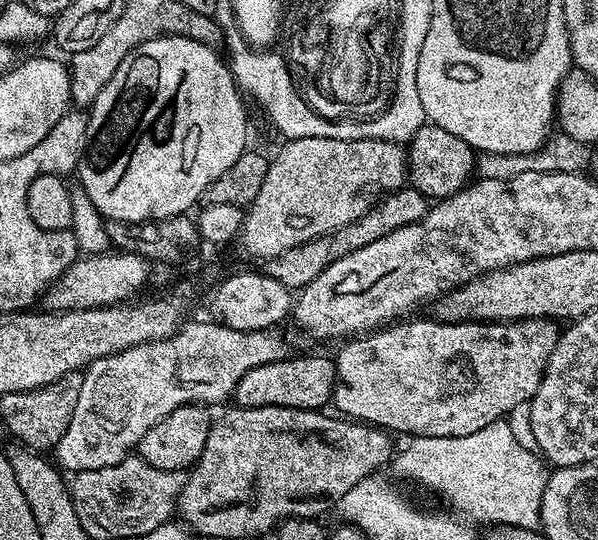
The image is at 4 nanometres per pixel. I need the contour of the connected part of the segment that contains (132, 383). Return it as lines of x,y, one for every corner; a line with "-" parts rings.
212,319
188,320
169,339
143,342
120,353
99,358
87,366
83,373
81,395
77,395
77,407
73,407
73,419
65,435
55,444
54,460
60,470
74,475
83,471
113,467
127,457
141,443
145,431
153,427
165,415
177,411
182,405
206,405
216,407
234,394
243,375
262,364
273,363
288,356
287,345
275,334
274,328
259,330
233,330

